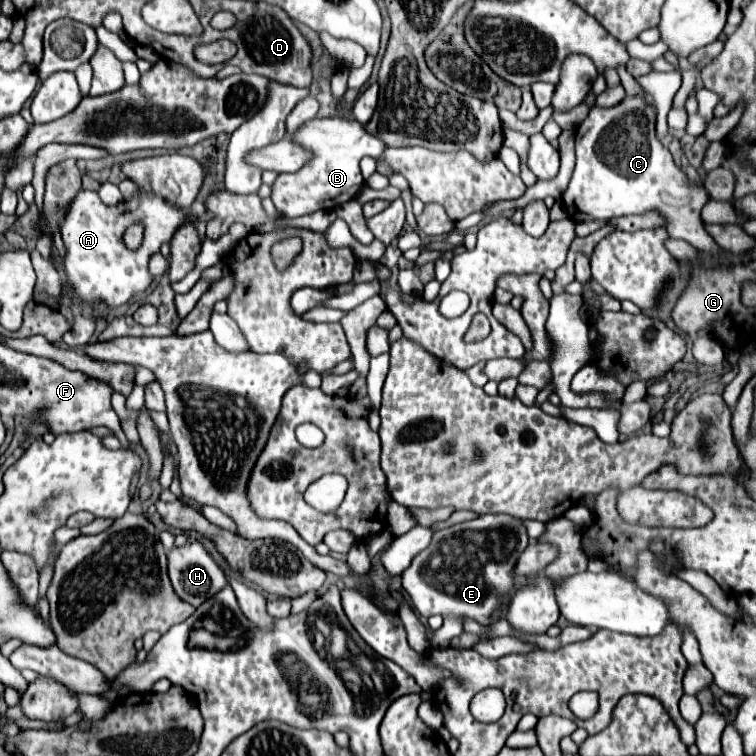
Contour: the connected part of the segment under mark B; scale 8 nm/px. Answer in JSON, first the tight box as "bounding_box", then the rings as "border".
{"bounding_box":[271,118,385,216],"border":[[[313,118],[301,124],[293,134],[291,140],[305,150],[311,152],[311,160],[293,174],[279,174],[275,184],[271,186],[271,200],[275,208],[287,216],[305,216],[317,210],[333,210],[349,200],[353,200],[364,185],[364,179],[359,170],[359,162],[363,156],[379,156],[385,150],[385,144],[371,134],[365,134],[363,126],[357,120],[347,118]]]}

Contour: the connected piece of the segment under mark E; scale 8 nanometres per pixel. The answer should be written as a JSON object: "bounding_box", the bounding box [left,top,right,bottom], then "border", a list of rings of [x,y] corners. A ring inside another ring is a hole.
{"bounding_box":[401,514,527,648],"border":[[[483,514],[475,520],[437,530],[431,544],[419,552],[401,574],[403,588],[409,592],[415,610],[421,616],[443,616],[443,632],[435,632],[431,648],[449,648],[449,642],[463,632],[461,618],[473,618],[483,626],[491,624],[491,614],[499,608],[501,596],[513,590],[513,568],[521,550],[527,546],[527,532],[519,518],[509,514]],[[443,542],[455,542],[455,548],[441,552]]]}

